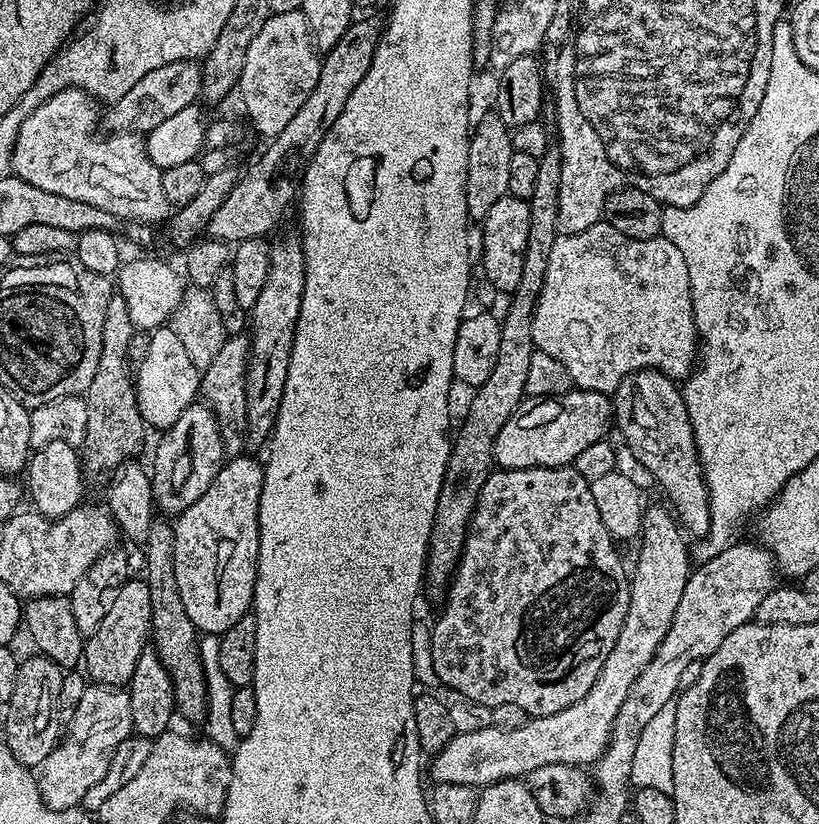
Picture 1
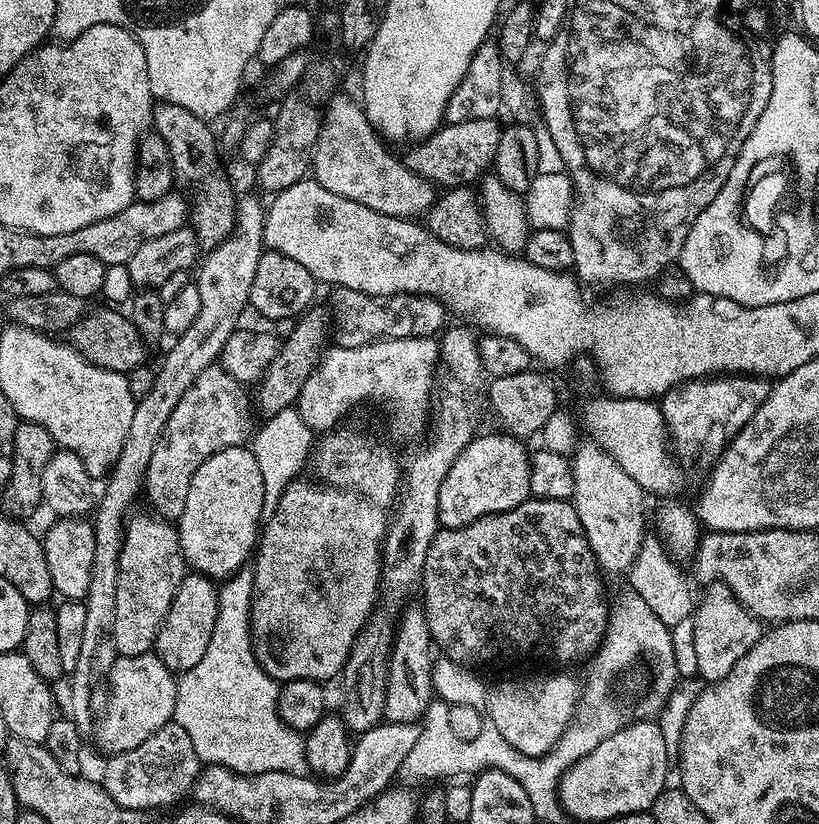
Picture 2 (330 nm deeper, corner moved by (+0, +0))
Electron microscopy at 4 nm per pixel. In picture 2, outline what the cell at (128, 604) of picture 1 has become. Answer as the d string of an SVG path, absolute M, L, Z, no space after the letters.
M159 514L151 515L133 515L124 526L124 541L118 558L118 607L114 617L114 646L121 656L146 654L153 651L158 630L162 626L162 622L170 610L170 602L174 602L174 594L178 594L178 586L186 574L177 525L173 521L165 520Z

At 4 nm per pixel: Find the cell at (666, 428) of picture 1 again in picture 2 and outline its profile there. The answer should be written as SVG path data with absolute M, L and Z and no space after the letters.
M709 584L703 591L704 597L699 598L690 619L692 652L696 655L695 671L705 682L711 682L726 678L738 658L759 642L762 624L725 584Z

